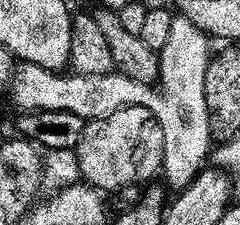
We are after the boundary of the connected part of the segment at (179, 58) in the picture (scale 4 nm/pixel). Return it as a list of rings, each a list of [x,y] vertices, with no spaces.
[[[174,18],[171,25],[171,37],[160,51],[161,77],[159,88],[161,95],[152,86],[137,83],[120,73],[108,75],[82,75],[80,73],[58,73],[42,67],[30,66],[29,75],[37,88],[33,95],[37,100],[31,103],[34,111],[66,111],[77,115],[82,121],[104,119],[115,110],[115,105],[122,102],[121,91],[125,94],[124,102],[129,105],[144,104],[161,122],[165,134],[165,161],[163,177],[174,187],[174,192],[185,191],[195,181],[199,172],[206,170],[215,147],[212,121],[209,119],[206,94],[207,71],[211,60],[209,53],[210,36],[199,30],[189,19]]]

